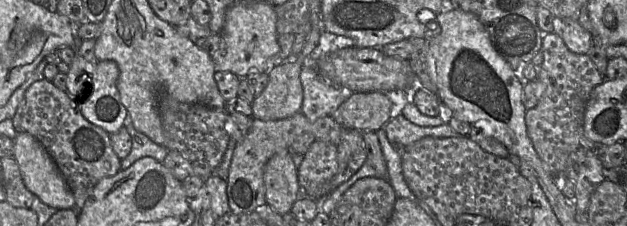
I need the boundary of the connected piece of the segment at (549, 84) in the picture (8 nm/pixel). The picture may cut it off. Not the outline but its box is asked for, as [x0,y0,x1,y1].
[526,32,606,175]

